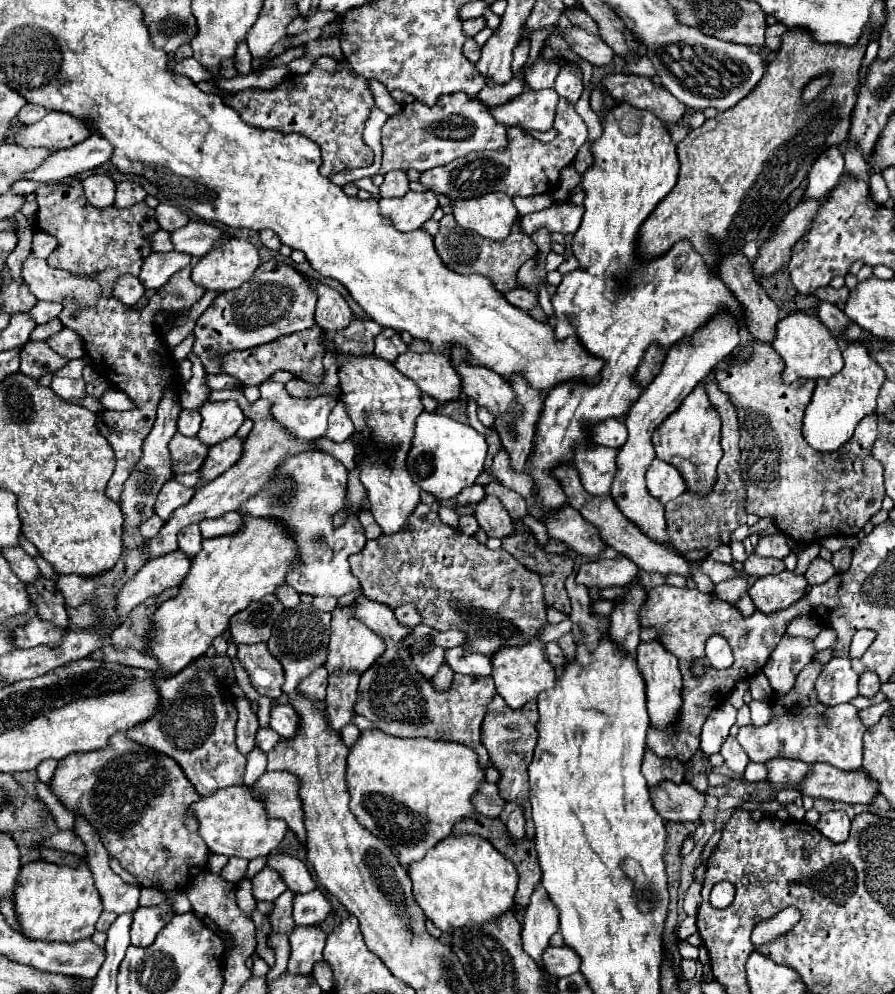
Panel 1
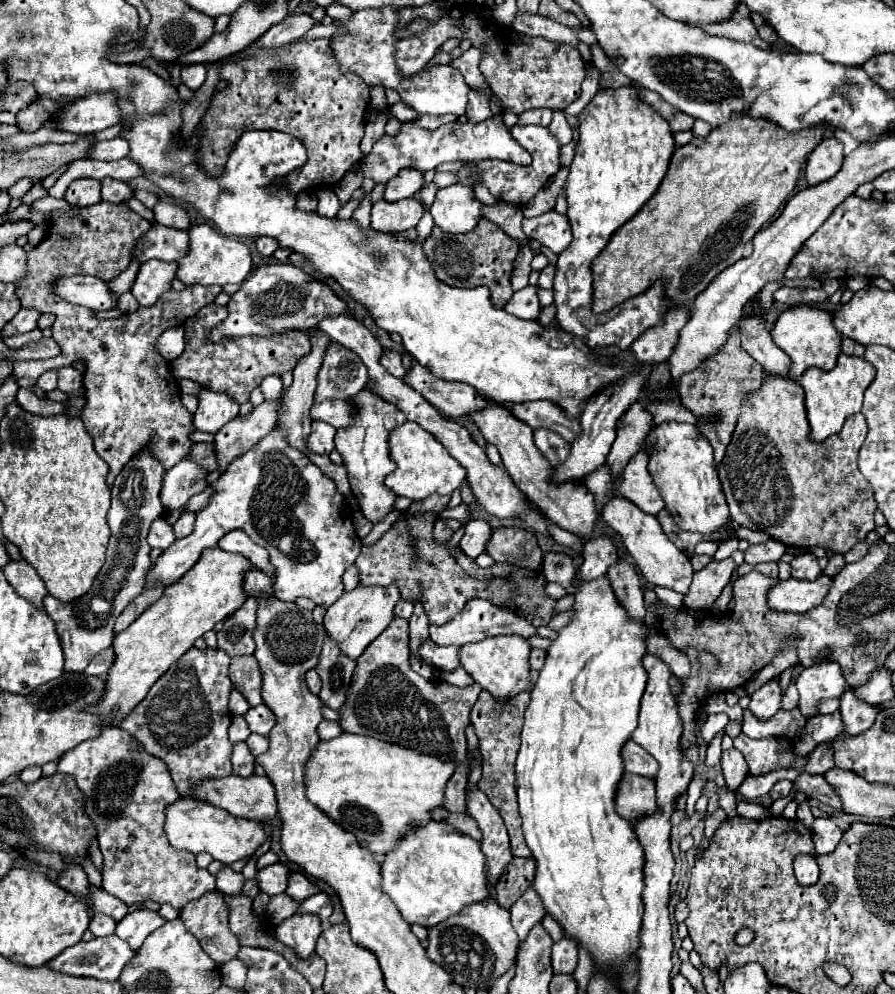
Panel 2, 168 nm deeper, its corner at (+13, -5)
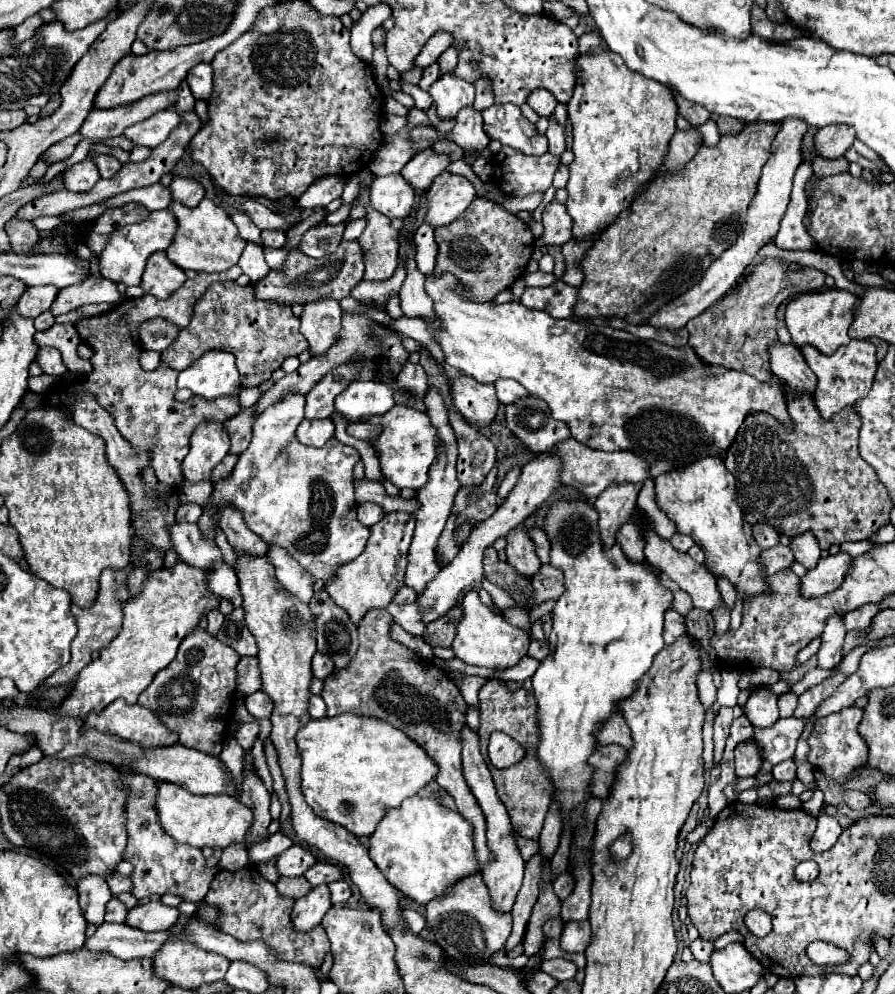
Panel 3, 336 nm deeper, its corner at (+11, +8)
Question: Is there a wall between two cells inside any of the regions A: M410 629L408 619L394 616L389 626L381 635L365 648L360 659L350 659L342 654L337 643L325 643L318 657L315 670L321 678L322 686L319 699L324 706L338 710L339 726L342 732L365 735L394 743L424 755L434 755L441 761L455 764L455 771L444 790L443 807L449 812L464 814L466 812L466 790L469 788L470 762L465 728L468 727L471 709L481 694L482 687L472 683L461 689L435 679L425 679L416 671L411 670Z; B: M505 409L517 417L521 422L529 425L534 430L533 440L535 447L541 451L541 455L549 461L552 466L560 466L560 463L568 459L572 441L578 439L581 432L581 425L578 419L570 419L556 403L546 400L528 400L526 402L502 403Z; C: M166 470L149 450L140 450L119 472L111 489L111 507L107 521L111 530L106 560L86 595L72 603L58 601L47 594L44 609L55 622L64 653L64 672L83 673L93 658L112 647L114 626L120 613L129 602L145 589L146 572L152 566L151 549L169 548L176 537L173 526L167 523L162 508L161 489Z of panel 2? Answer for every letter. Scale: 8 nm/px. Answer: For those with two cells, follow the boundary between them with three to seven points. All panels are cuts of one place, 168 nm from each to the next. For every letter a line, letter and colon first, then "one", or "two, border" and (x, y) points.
A: two, border (356, 660), (344, 701), (338, 710)
B: two, border (534, 430), (538, 427), (555, 430), (569, 444)
C: two, border (164, 516), (159, 516), (149, 527), (146, 541), (151, 548)

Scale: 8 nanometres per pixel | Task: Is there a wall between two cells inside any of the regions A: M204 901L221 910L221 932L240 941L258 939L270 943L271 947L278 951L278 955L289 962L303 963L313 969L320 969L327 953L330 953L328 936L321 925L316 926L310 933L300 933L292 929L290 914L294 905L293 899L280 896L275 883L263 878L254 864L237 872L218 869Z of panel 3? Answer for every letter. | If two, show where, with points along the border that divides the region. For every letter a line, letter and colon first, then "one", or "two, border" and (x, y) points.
A: one

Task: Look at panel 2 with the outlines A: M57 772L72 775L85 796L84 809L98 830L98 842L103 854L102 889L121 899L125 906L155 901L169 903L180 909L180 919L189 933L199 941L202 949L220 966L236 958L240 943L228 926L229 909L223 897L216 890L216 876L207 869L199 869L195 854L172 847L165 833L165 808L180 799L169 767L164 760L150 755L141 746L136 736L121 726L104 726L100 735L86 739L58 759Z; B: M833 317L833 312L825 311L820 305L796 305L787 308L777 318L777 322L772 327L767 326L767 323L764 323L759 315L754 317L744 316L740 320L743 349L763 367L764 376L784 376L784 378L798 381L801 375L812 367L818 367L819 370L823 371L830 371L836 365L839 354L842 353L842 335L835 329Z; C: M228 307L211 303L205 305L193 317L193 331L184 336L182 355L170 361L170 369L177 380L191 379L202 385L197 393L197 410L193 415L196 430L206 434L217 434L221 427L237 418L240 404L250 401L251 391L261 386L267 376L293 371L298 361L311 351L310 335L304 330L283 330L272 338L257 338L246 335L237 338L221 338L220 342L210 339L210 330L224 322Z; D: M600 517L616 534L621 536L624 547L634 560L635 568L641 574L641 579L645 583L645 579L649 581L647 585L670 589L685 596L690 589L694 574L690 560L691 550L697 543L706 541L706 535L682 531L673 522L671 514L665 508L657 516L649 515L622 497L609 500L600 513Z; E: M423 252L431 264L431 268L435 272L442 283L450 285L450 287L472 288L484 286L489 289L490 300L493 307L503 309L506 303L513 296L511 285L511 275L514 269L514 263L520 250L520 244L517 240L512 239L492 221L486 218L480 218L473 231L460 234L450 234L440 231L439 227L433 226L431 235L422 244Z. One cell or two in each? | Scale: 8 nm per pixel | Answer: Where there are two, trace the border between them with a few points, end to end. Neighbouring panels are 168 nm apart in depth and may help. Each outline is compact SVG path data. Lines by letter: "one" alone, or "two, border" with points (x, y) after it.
A: two, border (215, 890), (205, 892), (198, 898), (188, 902), (180, 910)
B: two, border (771, 327), (769, 330), (770, 337), (789, 358), (790, 363), (787, 373), (789, 377)
C: two, border (202, 386), (225, 391), (239, 404)
D: two, border (657, 516), (656, 519), (664, 534), (689, 556)
E: one

